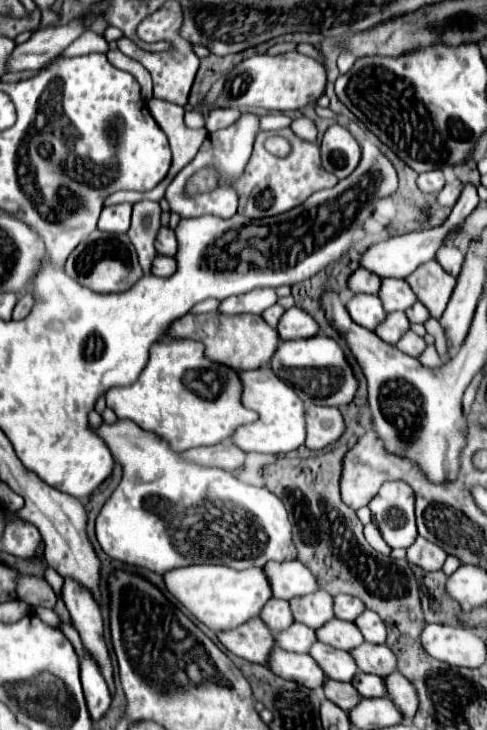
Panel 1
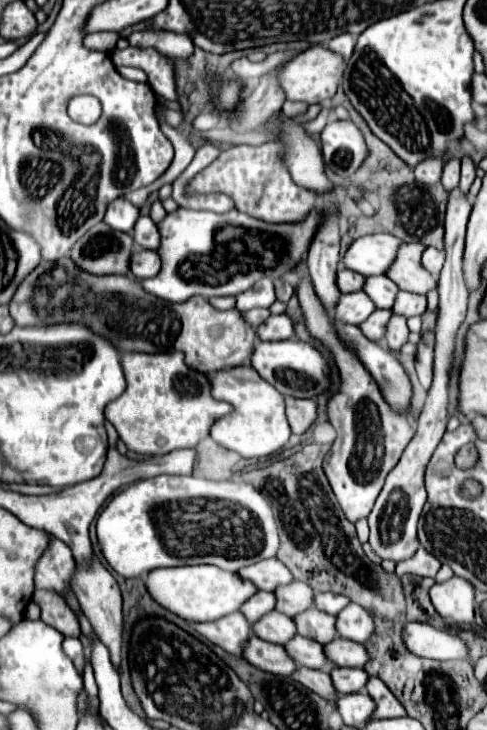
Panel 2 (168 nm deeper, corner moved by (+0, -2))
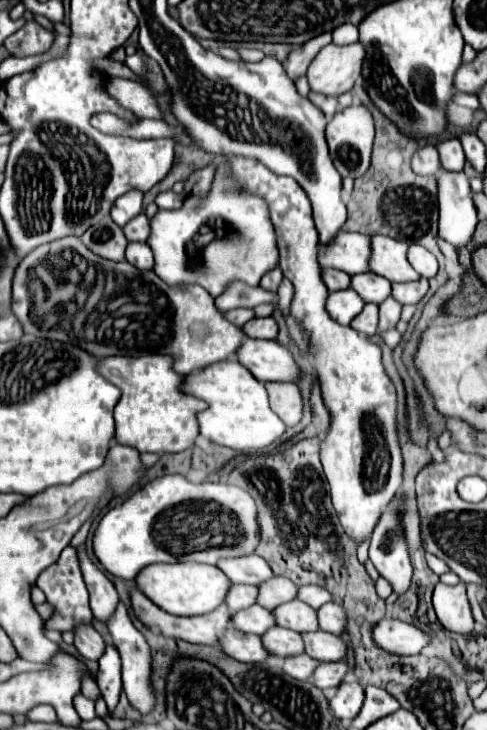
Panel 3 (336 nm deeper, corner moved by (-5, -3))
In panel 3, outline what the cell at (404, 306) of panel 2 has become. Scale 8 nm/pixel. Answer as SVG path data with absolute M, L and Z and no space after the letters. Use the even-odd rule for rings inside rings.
M420 278L414 282L402 282L402 284L392 284L392 296L400 304L418 304L418 300L426 294L428 290L428 280Z

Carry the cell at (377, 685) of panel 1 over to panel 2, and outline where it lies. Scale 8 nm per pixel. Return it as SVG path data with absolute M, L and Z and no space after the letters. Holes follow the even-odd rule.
M335 667L331 671L331 679L335 683L335 689L341 695L349 695L349 693L361 693L361 691L365 691L369 675L363 669L343 669L343 667Z

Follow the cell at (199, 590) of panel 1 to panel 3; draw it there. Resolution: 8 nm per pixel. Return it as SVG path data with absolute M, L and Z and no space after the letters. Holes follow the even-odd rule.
M152 564L136 576L136 586L160 608L176 616L198 616L212 612L224 602L230 580L210 564Z

